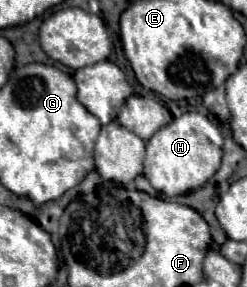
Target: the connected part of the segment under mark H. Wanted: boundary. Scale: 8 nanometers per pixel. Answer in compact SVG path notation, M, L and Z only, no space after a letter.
M196 110L175 118L171 124L163 126L157 134L153 134L153 138L147 140L143 172L145 178L157 192L163 192L169 198L201 188L223 162L225 131L231 131L228 123L217 122Z

